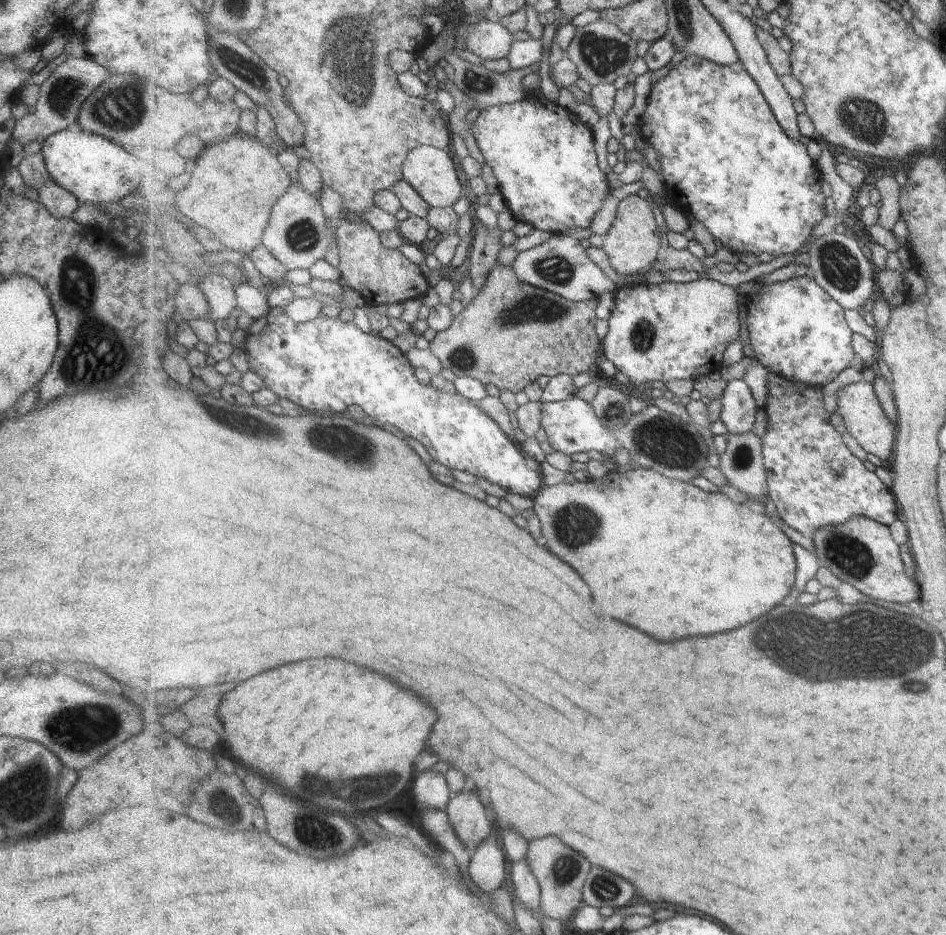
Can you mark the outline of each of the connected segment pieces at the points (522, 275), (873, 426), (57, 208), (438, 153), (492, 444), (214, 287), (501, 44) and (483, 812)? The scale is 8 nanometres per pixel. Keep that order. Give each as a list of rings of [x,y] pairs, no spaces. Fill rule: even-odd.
[[[553,233],[552,237],[535,248],[521,251],[511,266],[521,282],[551,291],[570,301],[599,300],[608,292],[616,292],[619,286],[613,282],[587,254],[581,242],[573,235]]]
[[[867,377],[863,381],[847,385],[839,389],[837,395],[838,402],[835,412],[843,417],[847,430],[868,453],[887,462],[893,456],[893,452],[895,453],[897,424],[889,420],[885,414],[876,395],[872,379]]]
[[[53,180],[44,182],[38,191],[38,201],[47,209],[52,217],[60,219],[70,218],[71,213],[79,208],[81,203],[64,188],[61,188]]]
[[[425,145],[413,149],[404,162],[404,179],[430,204],[431,207],[451,207],[463,196],[463,184],[457,176],[455,162],[442,148]]]
[[[273,310],[253,320],[252,324],[245,331],[244,344],[242,347],[248,357],[247,361],[251,371],[255,372],[261,380],[263,380],[264,386],[276,392],[280,398],[285,398],[295,404],[299,412],[323,412],[323,414],[345,414],[351,406],[360,406],[362,410],[367,414],[369,422],[376,424],[391,424],[395,426],[399,431],[418,440],[430,453],[430,455],[441,464],[444,464],[450,469],[459,469],[463,472],[468,472],[475,477],[483,477],[500,487],[503,487],[507,492],[518,494],[525,498],[534,500],[538,491],[543,488],[543,476],[541,476],[541,466],[531,458],[524,454],[520,448],[517,448],[513,442],[509,442],[509,438],[503,434],[504,430],[491,418],[488,414],[482,412],[479,406],[475,402],[470,401],[467,397],[464,397],[461,393],[455,392],[455,394],[441,394],[437,392],[433,386],[421,386],[415,378],[415,370],[405,356],[405,353],[397,346],[393,341],[387,341],[381,339],[379,336],[373,334],[367,334],[360,328],[357,328],[351,323],[341,323],[338,319],[324,320],[322,318],[315,318],[306,323],[297,323],[287,315],[280,315],[274,313]]]
[[[207,275],[199,284],[210,306],[210,318],[216,320],[229,320],[233,310],[238,308],[234,284],[223,275]]]
[[[494,17],[468,28],[468,48],[484,61],[507,59],[514,38]]]
[[[459,792],[447,810],[452,825],[467,848],[478,848],[493,832],[493,817],[482,794]]]

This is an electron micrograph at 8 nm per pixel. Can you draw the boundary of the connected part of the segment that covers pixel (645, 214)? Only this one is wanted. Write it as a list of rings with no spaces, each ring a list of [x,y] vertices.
[[[633,194],[618,204],[617,215],[603,238],[602,249],[611,259],[612,267],[620,275],[626,277],[639,276],[656,264],[659,250],[661,250],[661,234],[659,234],[659,226],[651,209],[651,198],[641,198]]]

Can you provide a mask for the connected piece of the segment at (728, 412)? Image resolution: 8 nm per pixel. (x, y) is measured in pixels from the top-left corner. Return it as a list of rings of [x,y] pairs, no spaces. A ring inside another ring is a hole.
[[[742,379],[729,381],[722,401],[720,420],[725,424],[727,432],[736,435],[753,433],[757,420],[757,402],[747,382]]]

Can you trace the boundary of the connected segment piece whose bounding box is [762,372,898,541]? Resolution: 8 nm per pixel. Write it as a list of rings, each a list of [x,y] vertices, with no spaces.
[[[768,372],[767,376],[767,404],[765,405],[765,412],[767,414],[767,430],[765,430],[765,436],[762,437],[763,441],[763,454],[764,463],[766,468],[766,475],[768,478],[768,485],[770,490],[770,498],[773,504],[776,506],[776,510],[782,521],[784,521],[793,530],[800,532],[805,538],[809,540],[814,540],[814,532],[818,528],[823,528],[827,525],[838,525],[848,521],[851,517],[856,516],[866,516],[867,518],[872,518],[877,522],[891,526],[898,518],[897,516],[897,502],[896,495],[893,494],[891,489],[885,485],[883,480],[877,476],[877,473],[872,469],[872,467],[866,466],[866,464],[849,450],[849,447],[845,444],[843,436],[835,430],[835,427],[830,421],[831,413],[827,412],[825,408],[825,402],[823,402],[823,394],[821,394],[822,387],[812,387],[801,384],[793,384],[789,382],[788,379],[777,375],[775,373]]]

